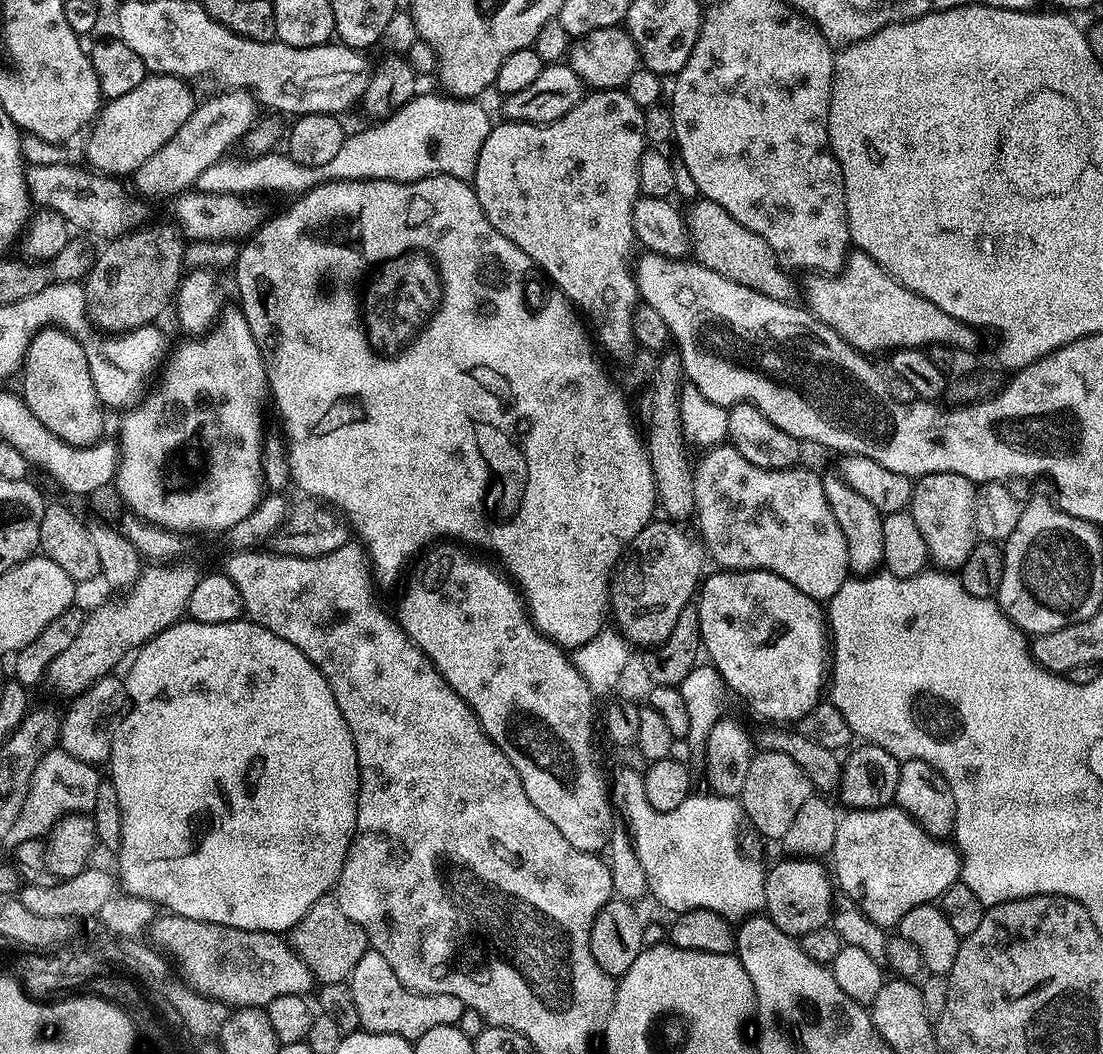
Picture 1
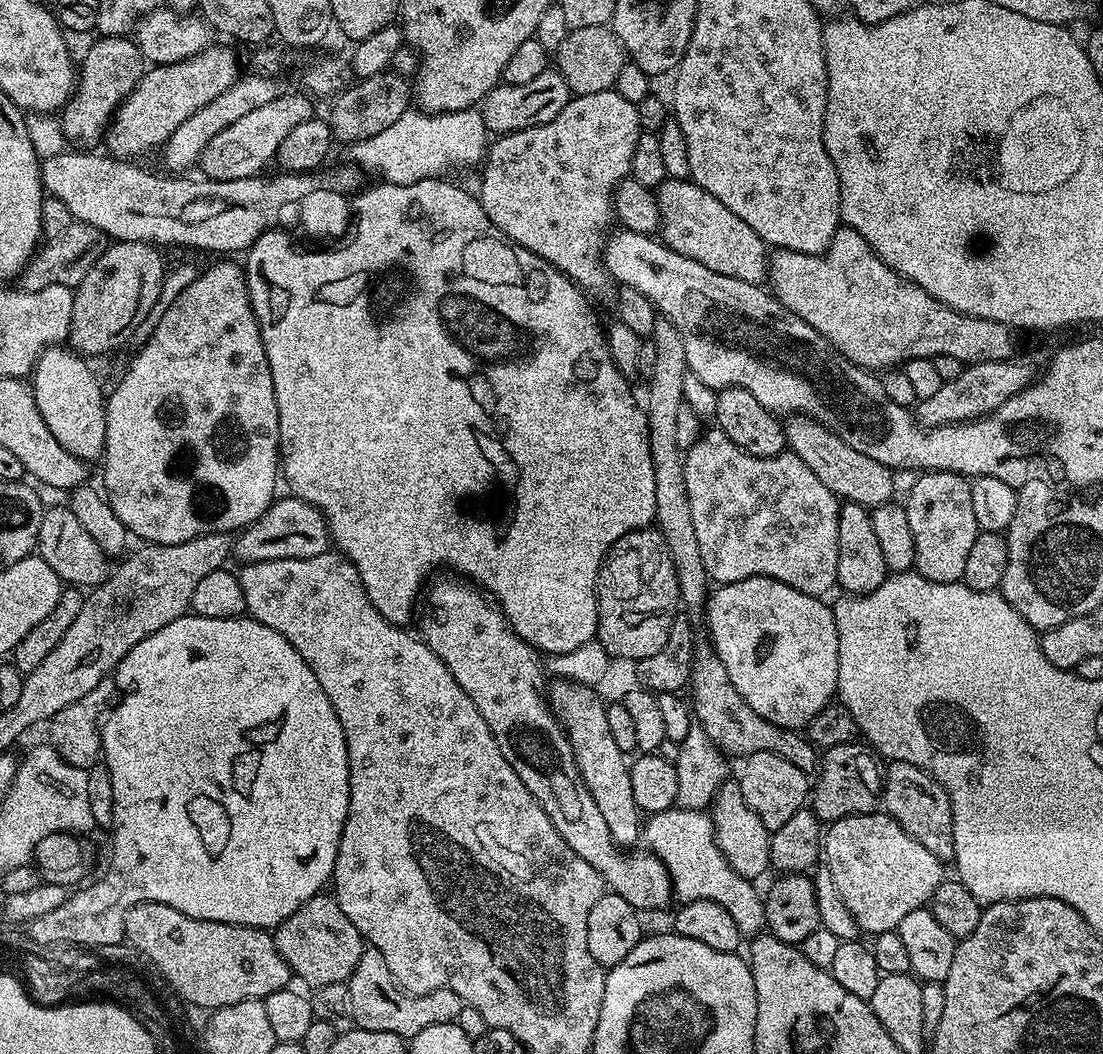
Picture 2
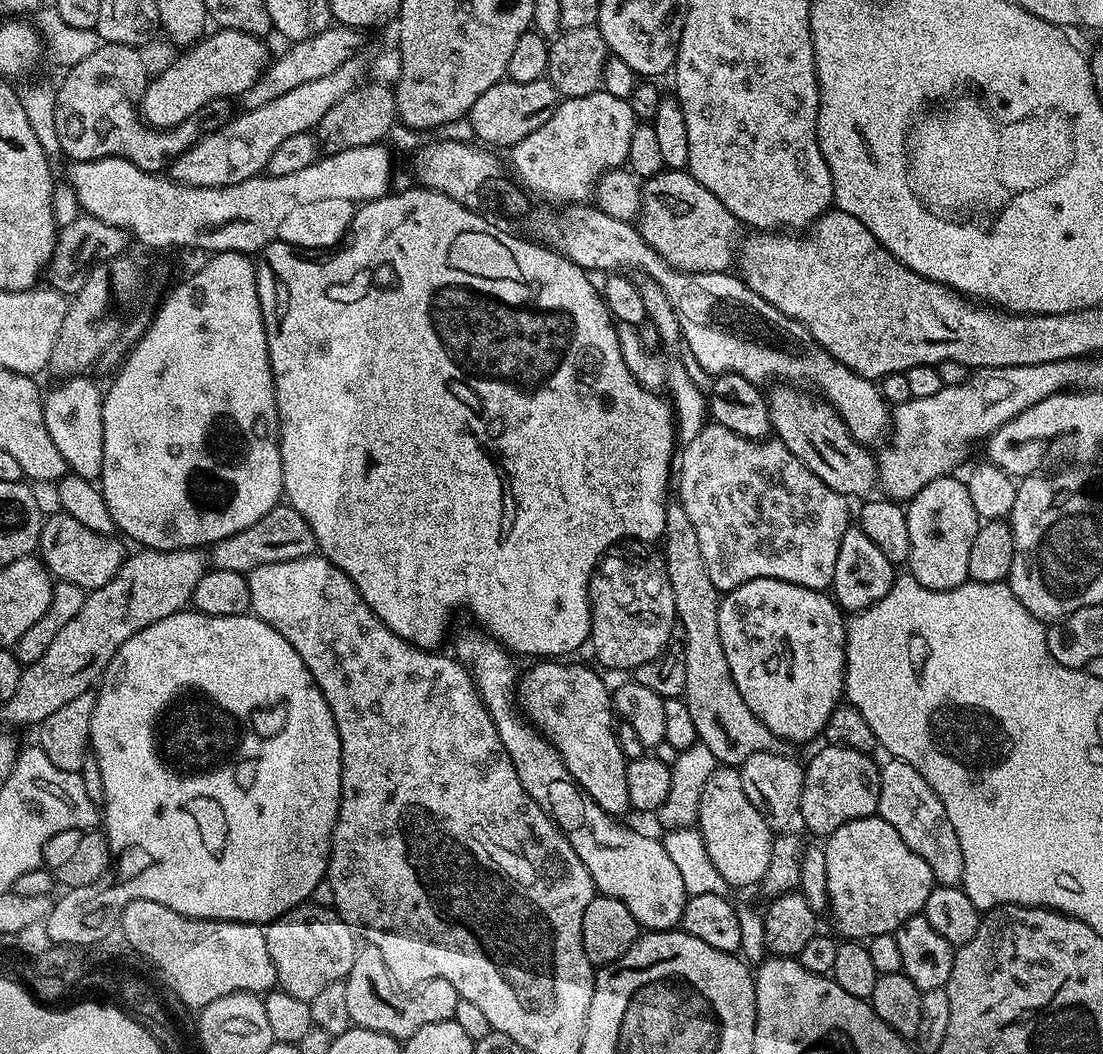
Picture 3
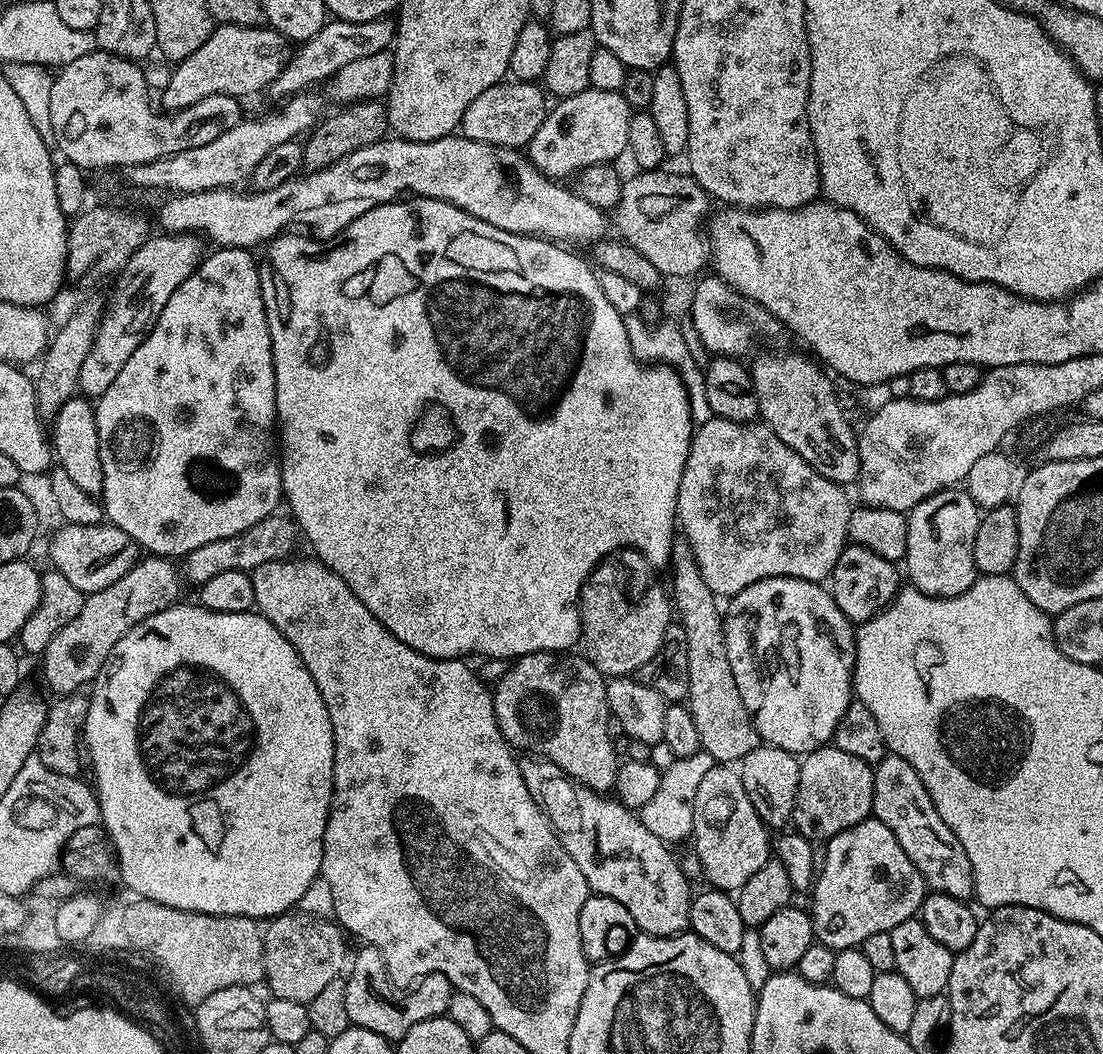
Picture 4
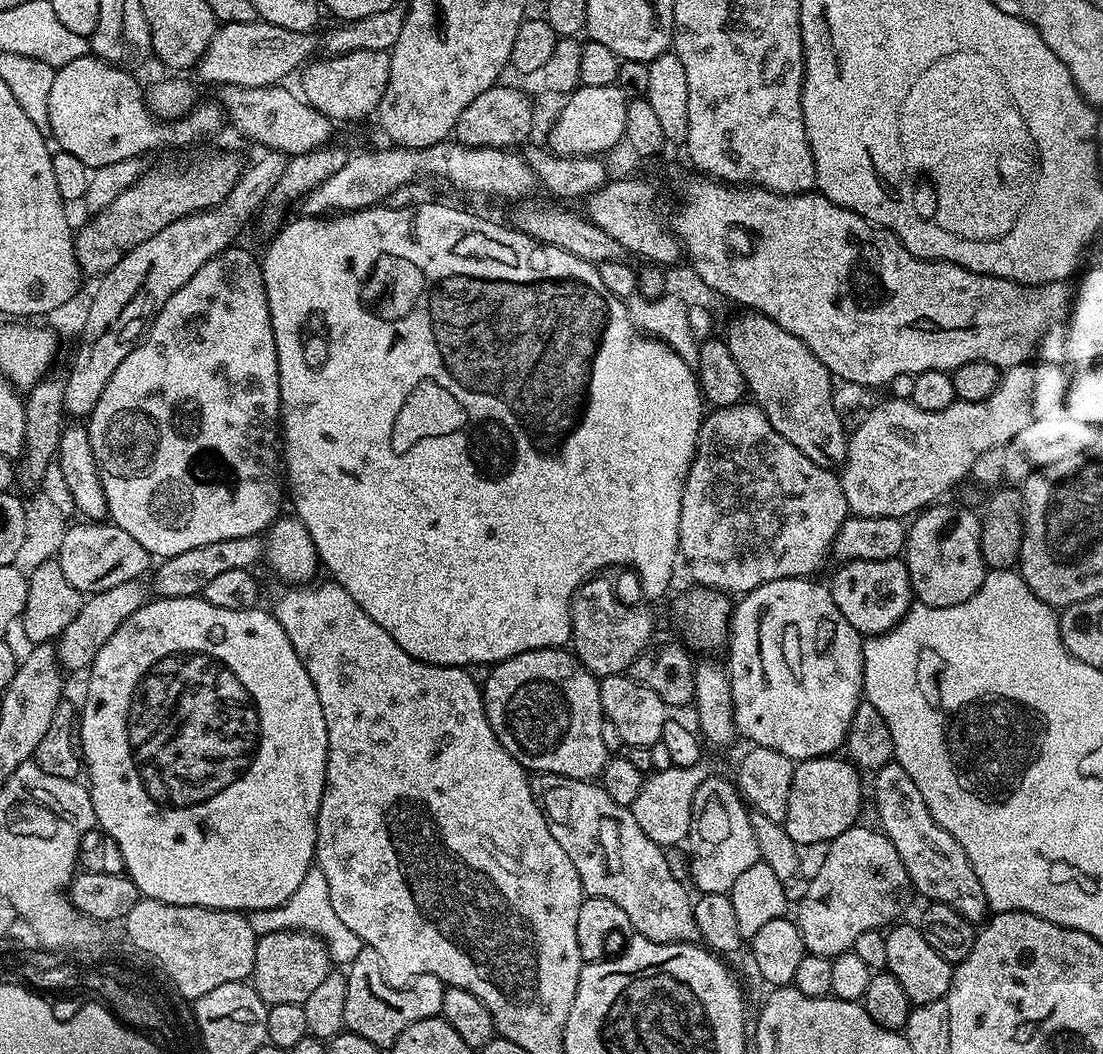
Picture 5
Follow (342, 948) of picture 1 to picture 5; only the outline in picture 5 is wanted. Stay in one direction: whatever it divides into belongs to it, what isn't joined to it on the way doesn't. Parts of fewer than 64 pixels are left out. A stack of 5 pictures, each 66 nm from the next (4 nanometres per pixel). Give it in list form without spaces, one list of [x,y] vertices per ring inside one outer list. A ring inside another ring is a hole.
[[[275,932],[257,939],[250,983],[269,1006],[304,1004],[333,968],[328,946],[319,936],[309,936],[306,932]]]

